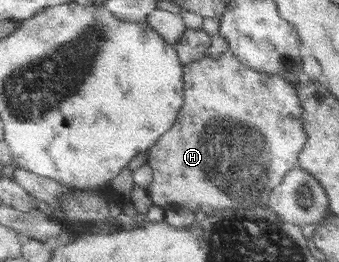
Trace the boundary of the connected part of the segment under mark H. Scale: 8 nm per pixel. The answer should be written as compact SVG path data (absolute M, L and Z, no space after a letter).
M231 49L220 58L206 55L186 64L184 81L185 103L177 121L149 150L153 181L147 191L153 204L164 212L174 208L185 208L194 213L206 211L208 217L224 209L270 206L274 189L299 165L301 151L308 141L298 85L282 75L248 67Z

